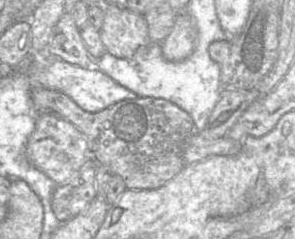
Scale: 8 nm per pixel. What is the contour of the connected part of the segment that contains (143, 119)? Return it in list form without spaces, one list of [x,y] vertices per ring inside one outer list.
[[[33,87],[31,99],[38,113],[53,113],[73,124],[85,137],[90,158],[120,176],[126,190],[154,190],[174,178],[186,165],[183,151],[195,133],[190,115],[175,104],[160,98],[137,97],[122,100],[97,113],[82,110],[67,95]]]

